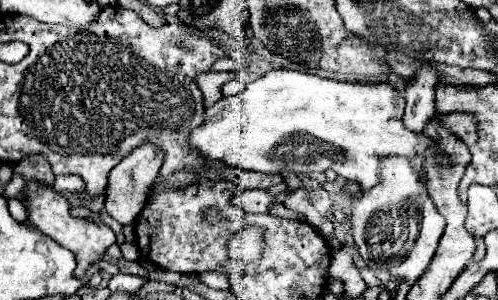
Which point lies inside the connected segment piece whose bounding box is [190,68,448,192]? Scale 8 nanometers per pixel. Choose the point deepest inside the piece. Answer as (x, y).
(288, 120)

